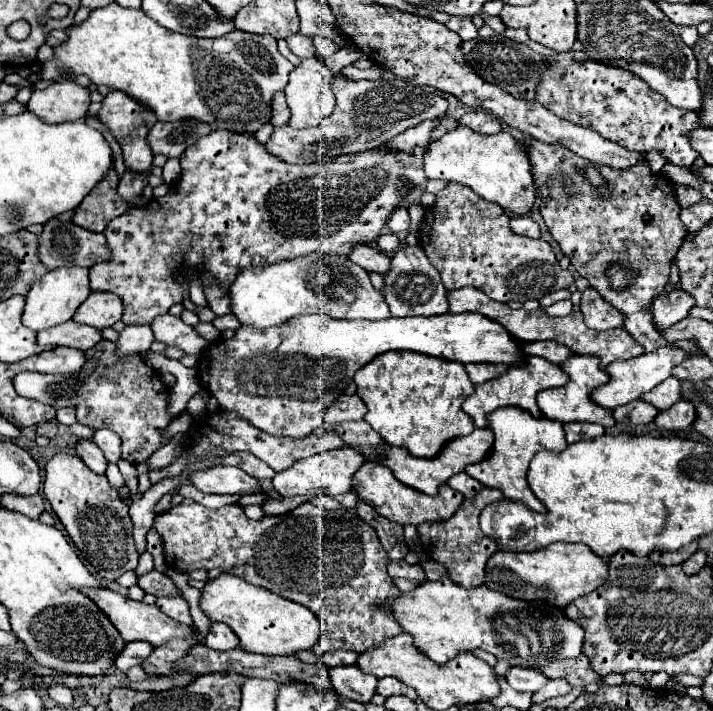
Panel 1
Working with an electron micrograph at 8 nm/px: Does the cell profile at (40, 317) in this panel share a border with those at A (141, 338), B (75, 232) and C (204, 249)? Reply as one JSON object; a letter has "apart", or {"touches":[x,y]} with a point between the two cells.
{"A":"apart","B":{"touches":[69,266]},"C":{"touches":[88,280]}}

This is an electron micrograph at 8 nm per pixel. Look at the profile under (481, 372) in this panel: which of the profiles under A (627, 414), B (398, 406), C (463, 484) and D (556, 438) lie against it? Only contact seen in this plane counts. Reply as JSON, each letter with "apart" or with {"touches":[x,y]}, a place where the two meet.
{"A":"apart","B":{"touches":[468,376]},"C":"apart","D":"apart"}

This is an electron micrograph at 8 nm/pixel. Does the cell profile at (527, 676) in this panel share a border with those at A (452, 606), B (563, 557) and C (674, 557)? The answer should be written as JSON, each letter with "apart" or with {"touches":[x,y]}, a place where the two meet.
{"A":{"touches":[527,667]},"B":"apart","C":"apart"}

